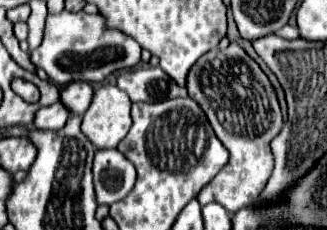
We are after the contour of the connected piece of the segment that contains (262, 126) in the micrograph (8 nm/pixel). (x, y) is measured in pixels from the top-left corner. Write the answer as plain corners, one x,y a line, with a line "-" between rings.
230,43
224,51
212,49
204,53
190,69
186,87
190,97
206,113
218,139
230,151
228,165
198,193
198,201
202,205
216,201
228,213
236,213
258,199
272,175
274,157
270,141
282,129
282,113
274,87
258,63
238,43

